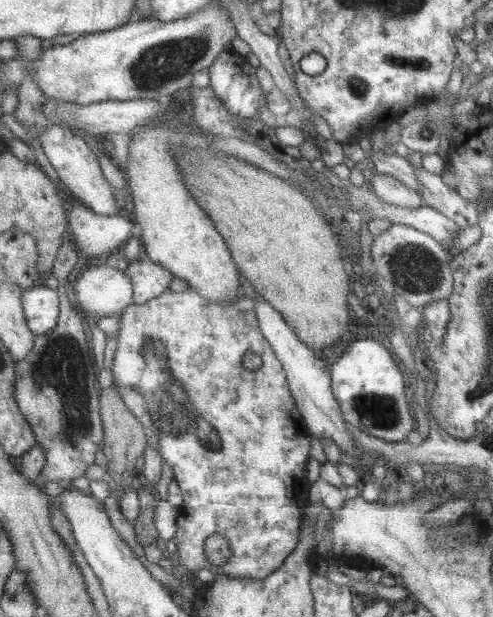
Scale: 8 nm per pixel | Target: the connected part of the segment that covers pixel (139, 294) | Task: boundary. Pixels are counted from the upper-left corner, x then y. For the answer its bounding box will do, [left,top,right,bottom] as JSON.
[124,256,175,307]

